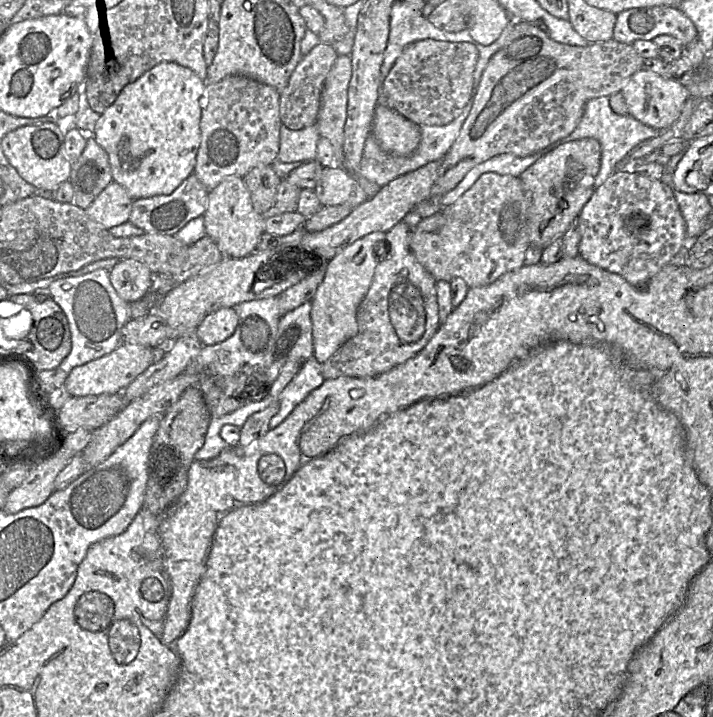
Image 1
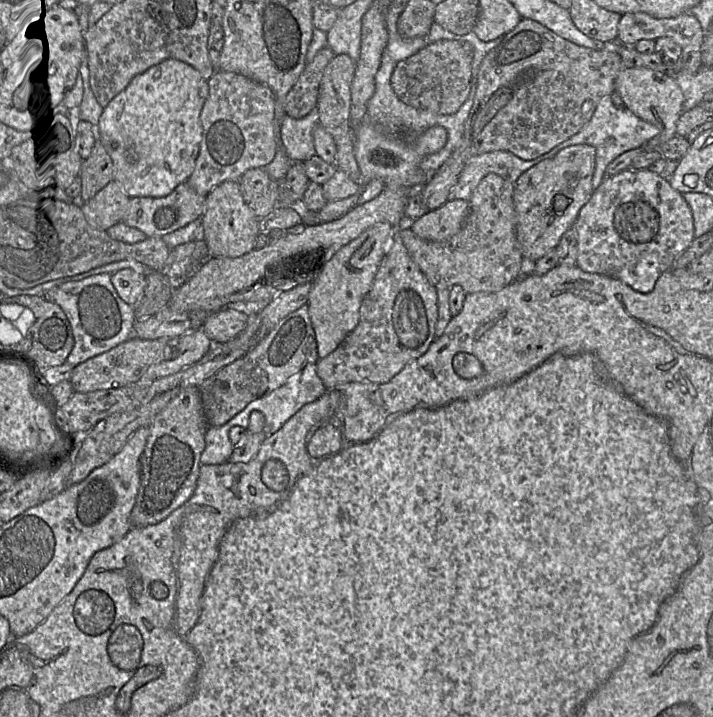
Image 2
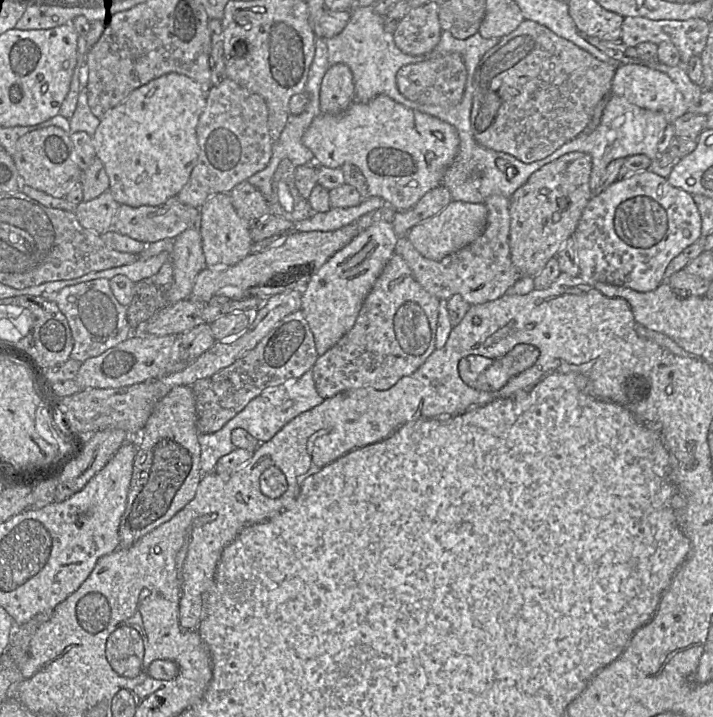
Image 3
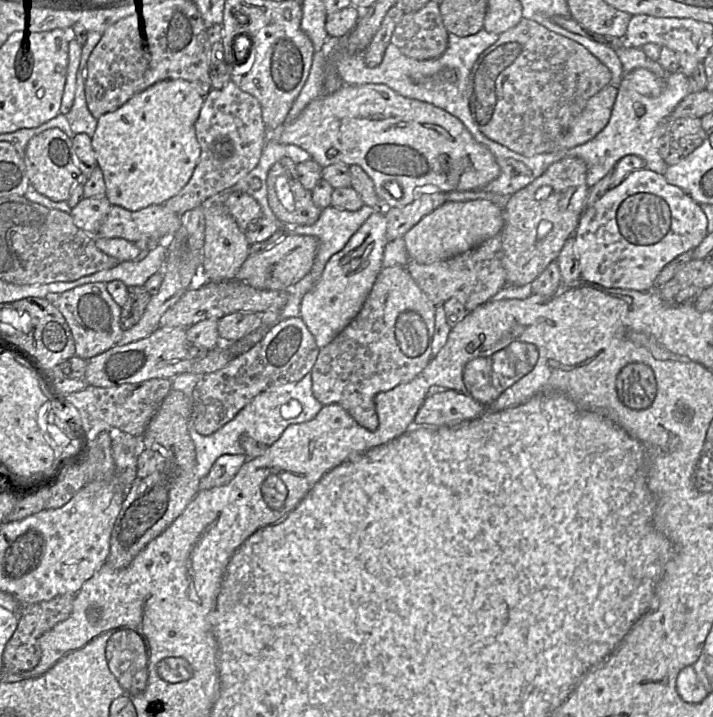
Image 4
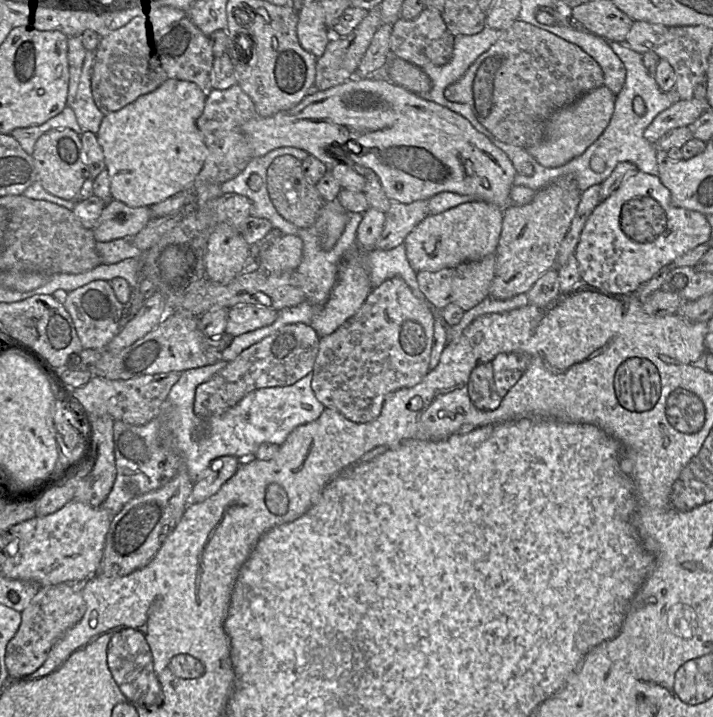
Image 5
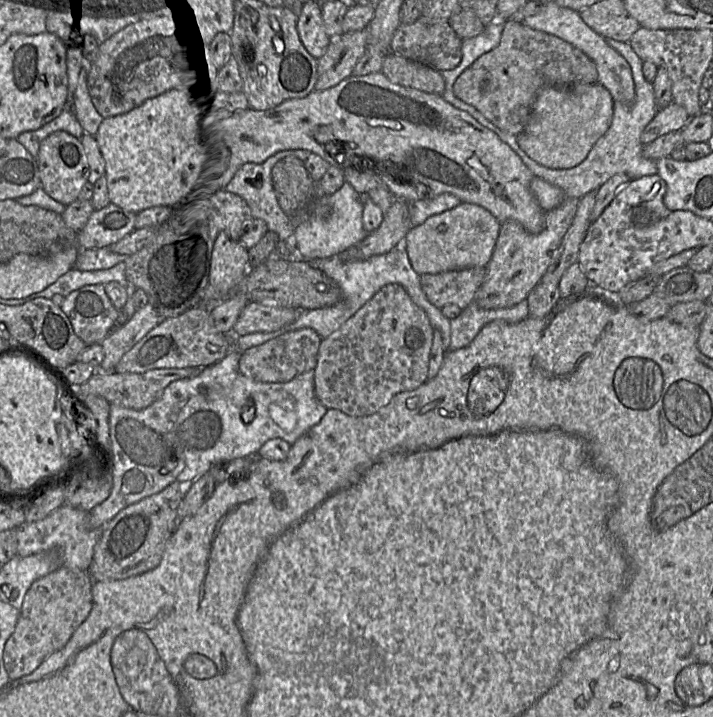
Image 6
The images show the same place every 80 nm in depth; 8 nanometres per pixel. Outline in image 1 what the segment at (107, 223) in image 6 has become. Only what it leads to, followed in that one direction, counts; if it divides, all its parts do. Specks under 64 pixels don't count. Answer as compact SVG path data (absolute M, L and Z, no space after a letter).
M192 173L170 194L133 200L129 222L143 229L145 233L175 235L192 219L204 214L209 192Z

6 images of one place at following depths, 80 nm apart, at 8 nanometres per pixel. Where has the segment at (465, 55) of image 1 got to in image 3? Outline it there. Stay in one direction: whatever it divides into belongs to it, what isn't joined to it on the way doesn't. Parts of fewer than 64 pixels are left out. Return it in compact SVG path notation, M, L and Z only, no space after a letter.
M449 52L438 57L403 66L399 69L396 79L400 91L409 100L437 104L439 106L455 106L461 101L465 91L467 69L461 54Z

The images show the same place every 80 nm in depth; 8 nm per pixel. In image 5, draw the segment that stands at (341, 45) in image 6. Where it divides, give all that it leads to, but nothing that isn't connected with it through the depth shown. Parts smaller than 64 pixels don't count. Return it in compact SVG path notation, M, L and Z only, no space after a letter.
M379 7L368 11L360 24L347 36L336 37L317 58L316 90L327 90L355 77L357 67L381 22Z

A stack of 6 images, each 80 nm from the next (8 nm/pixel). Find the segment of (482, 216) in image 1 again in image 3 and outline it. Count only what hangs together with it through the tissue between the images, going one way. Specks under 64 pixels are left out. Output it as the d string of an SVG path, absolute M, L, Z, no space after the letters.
M491 195L484 202L488 216L483 232L458 250L439 250L425 246L413 236L413 227L399 236L396 252L403 257L420 285L439 300L447 301L459 294L470 306L482 304L506 294L521 276L511 259L510 199L503 195Z

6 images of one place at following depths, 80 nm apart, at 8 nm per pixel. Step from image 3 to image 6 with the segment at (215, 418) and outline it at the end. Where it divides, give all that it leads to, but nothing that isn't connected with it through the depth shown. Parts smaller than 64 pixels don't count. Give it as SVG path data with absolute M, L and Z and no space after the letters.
M311 328L284 333L244 351L239 360L239 370L245 377L256 382L289 382L298 375L315 369L321 341L322 338Z

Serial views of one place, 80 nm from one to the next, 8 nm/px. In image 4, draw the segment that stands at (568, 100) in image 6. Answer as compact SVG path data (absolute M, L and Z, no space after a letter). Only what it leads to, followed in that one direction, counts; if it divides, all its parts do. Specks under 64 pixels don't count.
M607 85L592 96L559 139L557 149L570 149L594 138L609 122L618 88Z

